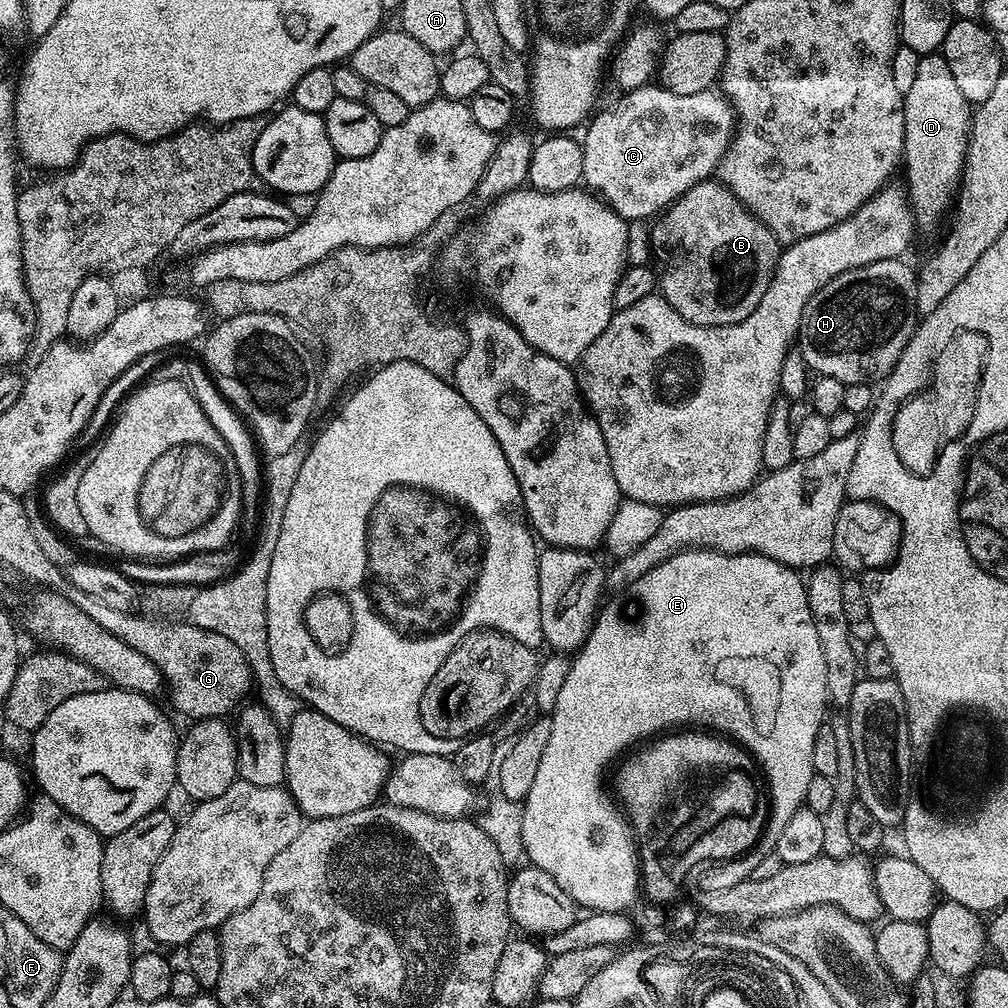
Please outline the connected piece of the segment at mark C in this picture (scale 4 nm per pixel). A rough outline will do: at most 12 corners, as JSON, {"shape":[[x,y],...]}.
{"shape":[[723,91],[624,92],[583,129],[583,183],[629,222],[719,169]]}

